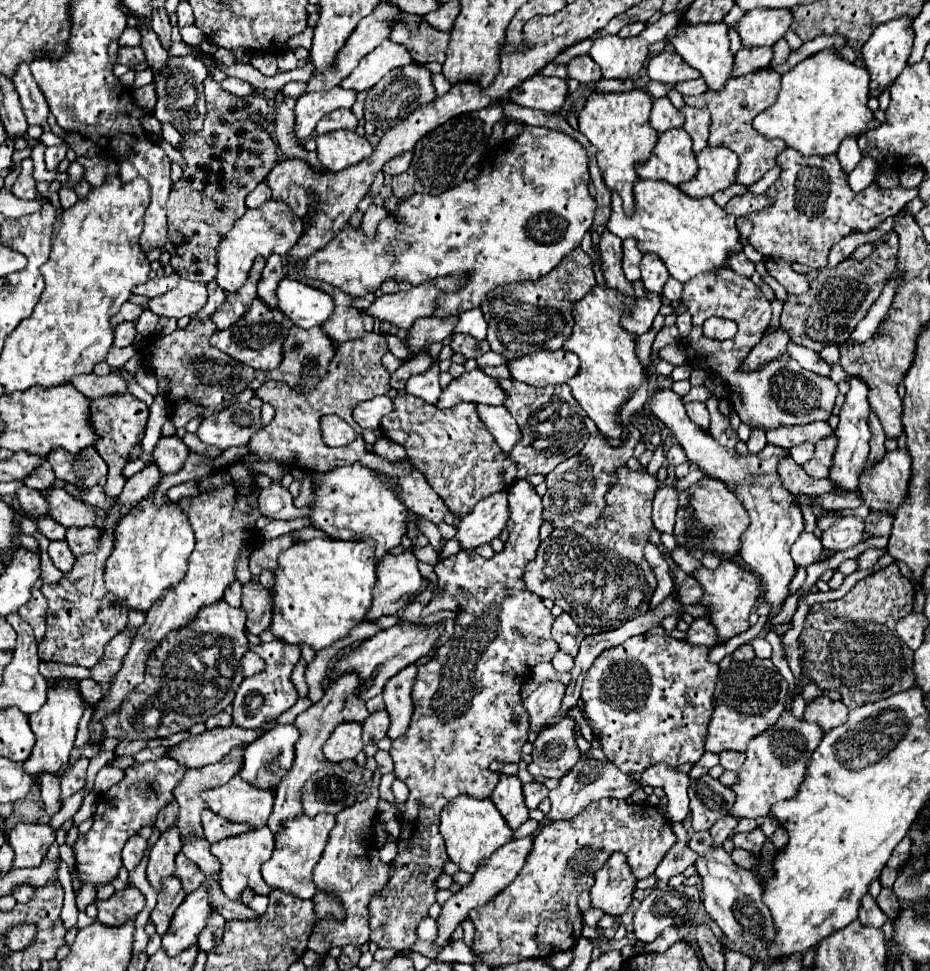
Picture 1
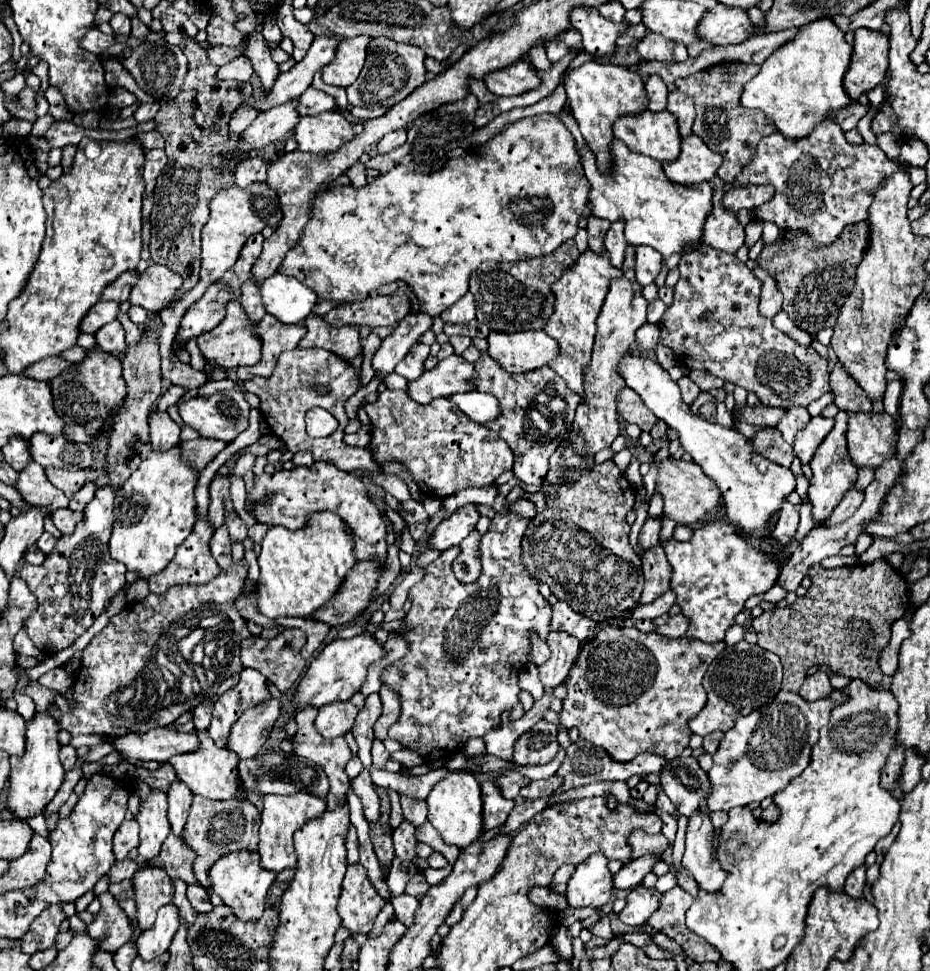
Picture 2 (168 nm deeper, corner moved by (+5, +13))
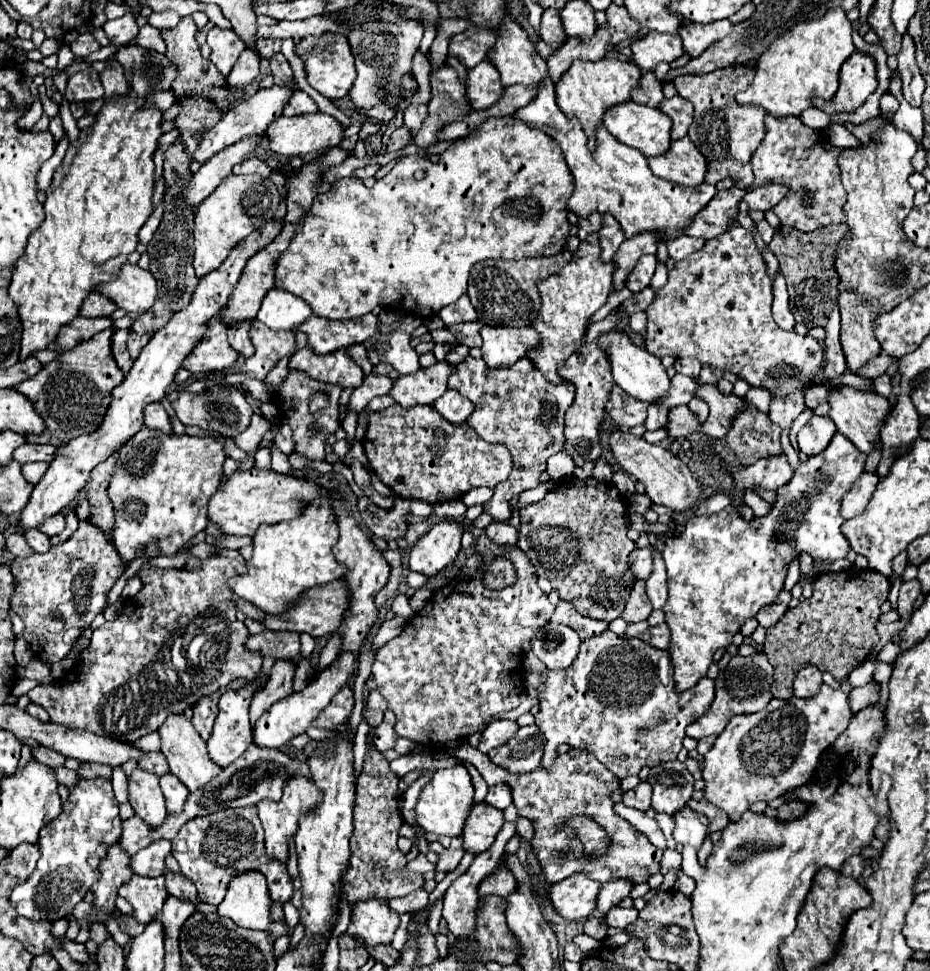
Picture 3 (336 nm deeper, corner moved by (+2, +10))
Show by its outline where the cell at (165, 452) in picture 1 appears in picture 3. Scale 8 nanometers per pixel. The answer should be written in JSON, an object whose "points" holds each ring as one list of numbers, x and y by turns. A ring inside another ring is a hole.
{"points":[[154,402,150,406,146,406,144,410,144,426,152,428,152,430,160,430,164,434,172,434,172,422,164,410,164,406,160,402]]}

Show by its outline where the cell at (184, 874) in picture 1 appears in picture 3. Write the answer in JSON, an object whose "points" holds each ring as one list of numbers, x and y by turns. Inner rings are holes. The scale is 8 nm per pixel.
{"points":[[156,840,138,854,132,856,132,870,134,874,142,876,160,876,164,870,166,856,172,854,170,840]]}

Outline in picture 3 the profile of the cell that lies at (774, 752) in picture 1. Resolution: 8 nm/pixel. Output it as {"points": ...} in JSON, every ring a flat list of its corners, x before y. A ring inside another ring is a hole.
{"points":[[822,684,820,694,814,698,792,698,792,700,774,698,764,710,756,714,734,716,724,728,724,732,716,738,712,750,704,756,704,770,702,770,702,778,706,784,704,798,712,802,716,808,724,810,730,816,730,820,738,820,742,812,750,808,750,804,768,802,772,798,778,798,788,788,810,782,816,768,820,766,822,752,826,752,828,746,838,738,838,734,846,730,850,718,852,710,848,694,828,684]]}

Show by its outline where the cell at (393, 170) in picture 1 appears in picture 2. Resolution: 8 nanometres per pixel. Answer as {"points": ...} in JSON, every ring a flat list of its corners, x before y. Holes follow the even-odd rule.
{"points":[[407,129,393,131,393,133,385,135,385,137,379,141,377,149,379,149,379,153,389,153,389,151,393,151,393,149,401,147,401,145,405,143,405,139,407,139]]}

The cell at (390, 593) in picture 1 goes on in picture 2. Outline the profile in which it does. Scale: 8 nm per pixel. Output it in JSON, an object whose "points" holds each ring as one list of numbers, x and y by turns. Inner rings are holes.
{"points":[[357,561,355,569,351,569,347,573,347,579,343,579,339,595,335,595,335,599,329,599,327,607,321,607,321,611,311,615,311,619,327,623,331,627,355,619,363,609,371,605,373,589,377,587,381,573,383,567,377,561]]}

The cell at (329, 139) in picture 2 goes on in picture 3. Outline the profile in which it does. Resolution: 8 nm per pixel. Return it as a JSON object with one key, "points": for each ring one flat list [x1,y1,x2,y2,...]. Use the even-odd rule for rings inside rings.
{"points":[[304,114,304,116,280,116,268,126,270,150,282,156,306,156,330,146,338,146,344,140,344,126,328,114]]}

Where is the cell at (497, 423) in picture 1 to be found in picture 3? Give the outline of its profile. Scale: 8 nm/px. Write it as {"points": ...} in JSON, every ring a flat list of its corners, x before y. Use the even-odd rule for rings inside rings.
{"points":[[446,390,446,394,438,398,438,402,434,402,434,408,454,424,466,422,468,416,474,412,474,404,462,394,458,394,456,390]]}

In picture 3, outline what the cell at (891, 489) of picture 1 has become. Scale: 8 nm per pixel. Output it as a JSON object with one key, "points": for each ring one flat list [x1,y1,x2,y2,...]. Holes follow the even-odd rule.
{"points":[[840,386,838,392,828,396,828,404,830,404,830,418,834,420,834,424,838,426,838,430,864,454,870,454,872,450,876,450,876,444,880,442,880,432,890,416,890,402,882,396,878,396,872,388,870,390,858,390,852,386]]}

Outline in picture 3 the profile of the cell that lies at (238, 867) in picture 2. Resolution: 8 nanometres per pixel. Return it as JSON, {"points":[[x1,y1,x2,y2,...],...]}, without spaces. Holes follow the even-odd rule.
{"points":[[256,870,236,874,226,890,226,898,218,904,218,914,234,920,242,928,266,930,274,934,274,938,288,934,290,928,286,924,274,924,268,918,270,910,270,894,266,888,266,876]]}

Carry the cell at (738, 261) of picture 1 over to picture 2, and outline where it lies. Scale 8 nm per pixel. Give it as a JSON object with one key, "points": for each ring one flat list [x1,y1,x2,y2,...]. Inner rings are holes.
{"points":[[729,185,713,191,713,211,707,215,707,227,703,227,703,243,727,253,737,253,745,241,745,229,737,221,737,211,727,211,727,207,723,207,727,189]]}

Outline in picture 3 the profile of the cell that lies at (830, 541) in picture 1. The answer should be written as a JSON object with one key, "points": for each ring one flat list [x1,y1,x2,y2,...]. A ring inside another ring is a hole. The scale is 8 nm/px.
{"points":[[864,472,862,478,858,478,856,486,850,492,846,492,842,498,842,512,840,514,844,520,858,516,866,508,878,482,880,482,880,478,876,474,868,474,868,472]]}

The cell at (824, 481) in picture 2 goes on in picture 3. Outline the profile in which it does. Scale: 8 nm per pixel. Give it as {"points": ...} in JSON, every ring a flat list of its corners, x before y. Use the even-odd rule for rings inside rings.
{"points":[[836,432,828,448,822,450,818,456,808,458,806,464,802,462,800,468,794,472,794,478,776,492,778,502,774,504,770,514,746,522,742,516,738,516,734,508,726,508,718,514,690,518,680,536,668,536,664,540,662,556,668,570,668,602,664,606,664,614,666,624,672,632,668,652,672,656,674,680,680,692,688,690,702,676,706,676,714,652,718,648,726,648,732,642,732,636,740,630,746,618,756,616,762,606,774,602,784,586,788,564,796,554,808,552,814,560,836,560,844,558,850,552,850,542,842,534,844,518,840,518,840,500,862,476,864,462,866,456,858,454,858,450,850,446,850,440]]}

